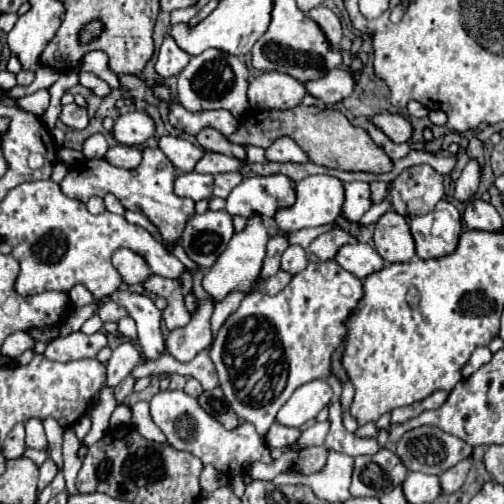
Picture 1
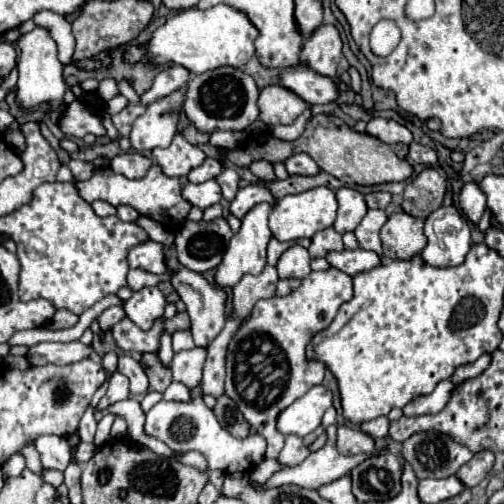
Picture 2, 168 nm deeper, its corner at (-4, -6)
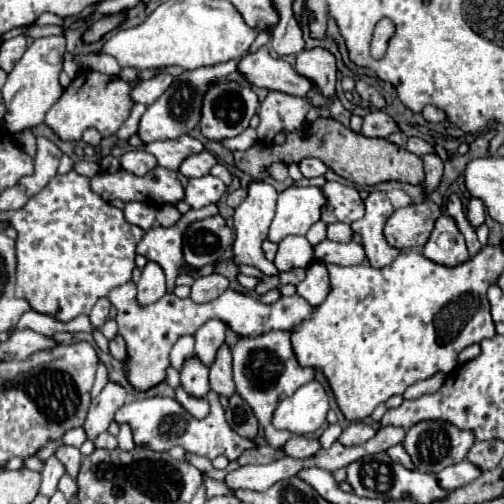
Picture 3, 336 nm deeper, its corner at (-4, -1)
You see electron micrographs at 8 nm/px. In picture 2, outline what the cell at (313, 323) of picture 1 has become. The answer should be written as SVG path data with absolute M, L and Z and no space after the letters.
M330 266L322 272L310 272L288 296L256 302L248 322L230 340L226 354L226 396L236 402L252 430L266 438L266 458L278 458L284 446L284 434L276 430L278 414L324 380L324 362L306 358L306 346L320 330L332 324L340 306L352 300L352 286L352 276L338 268Z

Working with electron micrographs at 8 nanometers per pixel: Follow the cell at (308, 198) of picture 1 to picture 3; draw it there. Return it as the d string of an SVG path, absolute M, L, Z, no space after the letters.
M288 187L278 195L276 217L270 225L268 241L280 243L288 235L306 235L320 221L326 197L318 187Z

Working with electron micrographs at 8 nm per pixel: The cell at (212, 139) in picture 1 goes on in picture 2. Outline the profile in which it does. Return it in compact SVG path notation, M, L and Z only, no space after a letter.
M254 160L254 162L248 166L248 170L250 170L254 176L258 176L260 180L274 180L274 178L276 178L276 176L274 176L274 170L272 170L272 164L266 162L266 160Z

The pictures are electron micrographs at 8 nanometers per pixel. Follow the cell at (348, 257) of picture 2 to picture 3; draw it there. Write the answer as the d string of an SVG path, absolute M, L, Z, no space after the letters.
M324 239L318 245L314 245L314 259L336 265L360 265L362 261L366 261L366 255L362 245L354 241L334 243L330 239Z

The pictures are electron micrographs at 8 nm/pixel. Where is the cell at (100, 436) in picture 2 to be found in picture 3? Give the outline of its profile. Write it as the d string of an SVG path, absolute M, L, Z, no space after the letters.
M210 391L206 397L210 401L210 415L206 419L194 419L184 407L170 397L152 397L152 399L136 399L128 405L124 405L114 421L118 425L128 423L134 435L136 445L144 445L152 451L170 451L176 445L182 445L188 453L202 455L208 459L214 459L218 455L226 455L230 461L236 461L238 455L256 443L250 439L242 439L224 419L224 409L220 405L220 395L216 391Z

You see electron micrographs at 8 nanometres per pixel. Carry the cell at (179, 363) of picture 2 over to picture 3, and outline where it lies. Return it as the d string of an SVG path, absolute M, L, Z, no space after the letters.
M188 359L180 377L182 377L182 387L188 395L192 395L192 397L208 395L208 391L210 391L208 367L202 367L202 363L198 363L198 359Z

